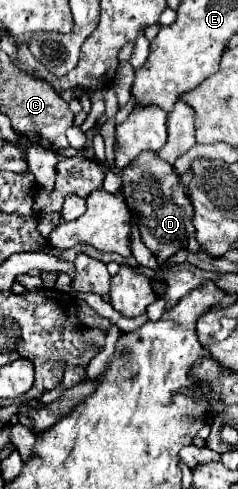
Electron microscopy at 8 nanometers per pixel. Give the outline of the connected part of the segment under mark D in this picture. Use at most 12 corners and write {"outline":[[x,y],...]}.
{"outline":[[156,152],[122,170],[142,242],[162,266],[196,234],[180,174]]}

